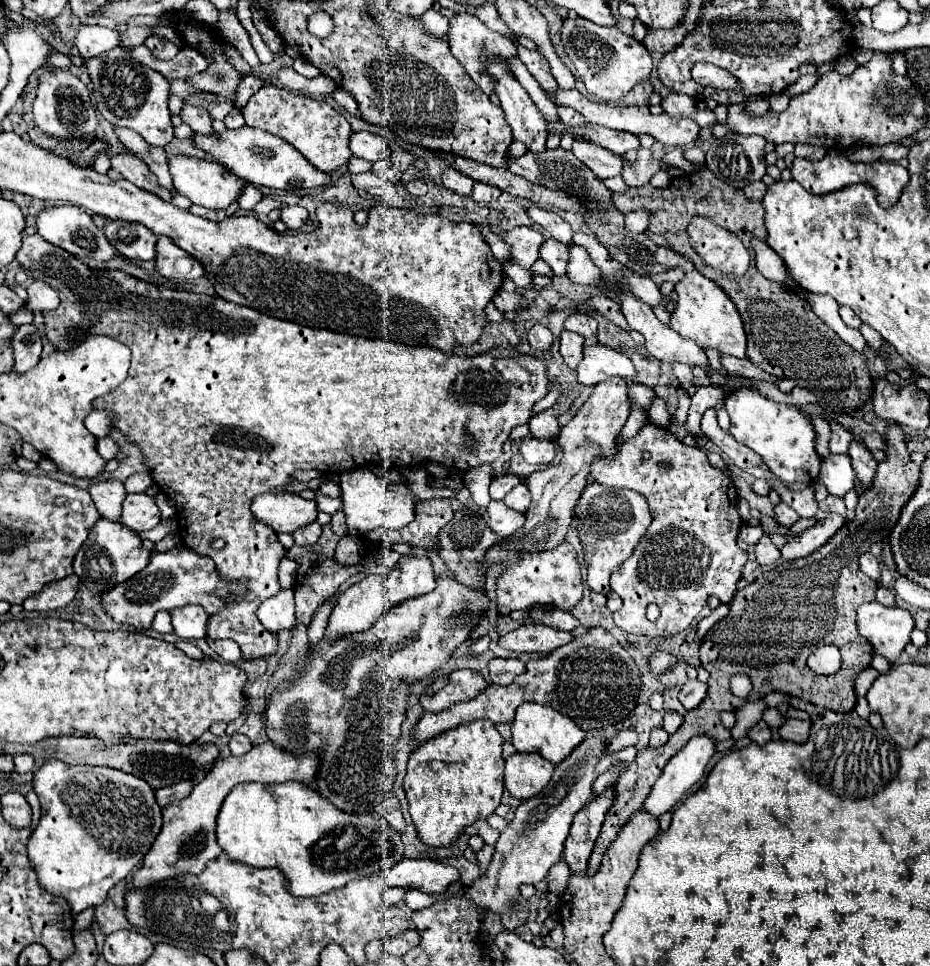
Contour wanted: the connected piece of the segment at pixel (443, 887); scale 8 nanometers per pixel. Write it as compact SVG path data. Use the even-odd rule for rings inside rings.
M403 859L399 865L383 871L383 881L387 887L409 885L433 895L447 891L449 883L459 879L460 874L455 867L441 865L431 859Z

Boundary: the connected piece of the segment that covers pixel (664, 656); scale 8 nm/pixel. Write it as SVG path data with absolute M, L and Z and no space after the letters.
M655 649L649 655L649 671L651 671L651 675L661 675L661 673L673 671L679 663L681 663L681 659L677 655L673 655L669 651L663 651L663 649Z

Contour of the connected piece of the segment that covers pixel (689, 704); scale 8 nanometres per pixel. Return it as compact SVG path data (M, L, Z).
M687 681L679 693L679 701L683 703L685 709L695 709L701 705L701 701L707 697L707 685L701 681Z

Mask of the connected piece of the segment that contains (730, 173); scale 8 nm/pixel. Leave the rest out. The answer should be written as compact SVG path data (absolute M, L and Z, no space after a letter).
M729 133L721 139L713 139L709 143L709 149L707 149L707 167L723 181L727 181L729 185L735 185L739 189L743 189L747 183L751 181L761 181L765 177L765 139L759 137L759 135L739 135L739 133Z

